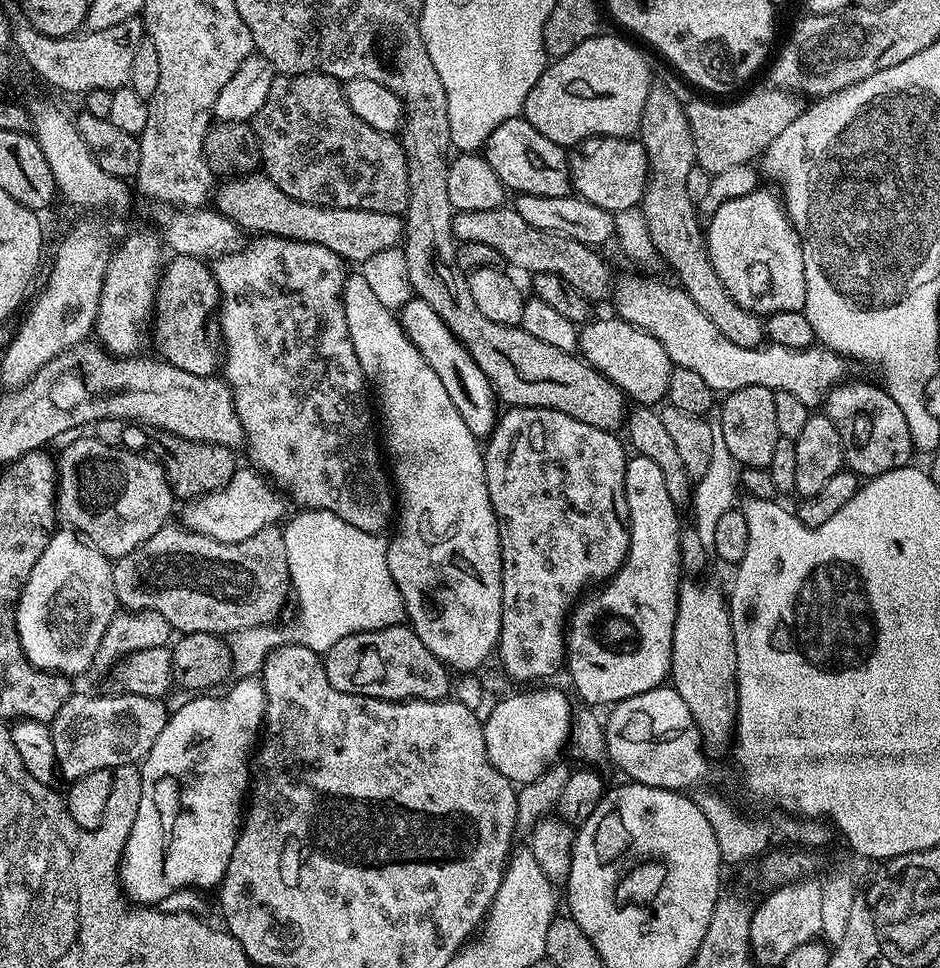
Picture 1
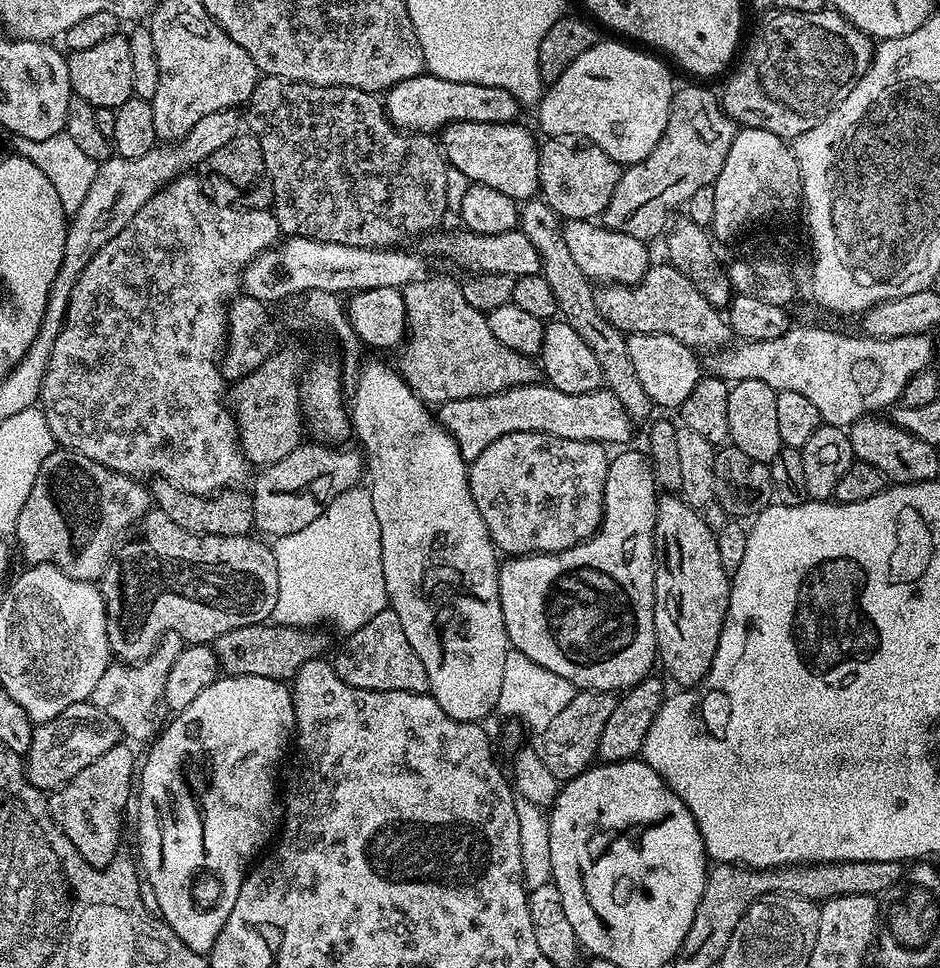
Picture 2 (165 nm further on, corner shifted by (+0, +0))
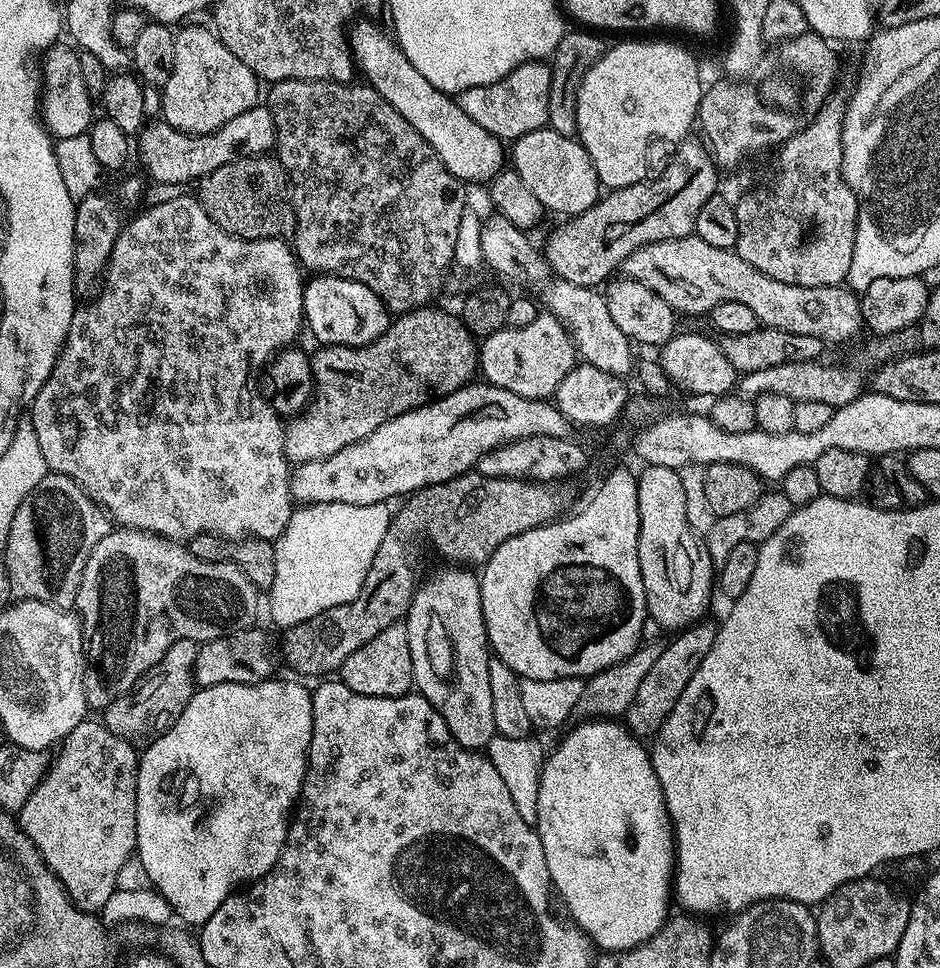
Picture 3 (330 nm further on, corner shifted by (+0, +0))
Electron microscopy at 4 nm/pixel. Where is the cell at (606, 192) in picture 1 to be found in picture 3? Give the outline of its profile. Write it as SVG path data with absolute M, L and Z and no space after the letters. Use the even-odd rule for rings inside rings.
M550 127L522 134L511 141L510 164L518 178L538 197L538 202L549 213L557 212L560 218L581 216L601 199L602 185L584 145L579 139L558 134Z

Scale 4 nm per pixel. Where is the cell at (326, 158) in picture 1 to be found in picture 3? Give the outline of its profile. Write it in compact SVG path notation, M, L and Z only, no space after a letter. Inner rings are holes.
M278 80L269 87L272 89L268 92L266 107L272 111L274 118L278 159L290 177L292 209L296 215L296 231L290 237L290 244L297 261L307 271L309 268L309 273L341 276L347 280L362 282L362 286L378 294L389 313L412 312L435 301L432 299L440 288L444 271L453 267L454 242L458 242L458 226L462 222L462 210L466 203L466 184L465 181L454 178L454 174L450 174L450 170L442 166L438 154L434 154L426 138L422 138L422 134L418 134L418 130L414 130L414 126L410 126L410 122L406 122L406 118L402 118L402 114L398 114L398 110L394 110L390 102L386 102L386 98L379 96L367 83L356 83L336 84L332 80Z

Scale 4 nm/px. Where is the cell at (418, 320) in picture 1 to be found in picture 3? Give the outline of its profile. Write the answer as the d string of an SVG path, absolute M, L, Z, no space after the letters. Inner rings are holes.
M316 274L311 279L304 286L304 322L307 331L312 331L317 345L360 348L377 340L388 328L390 313L384 301L374 294L374 290L362 286L362 282L327 274Z

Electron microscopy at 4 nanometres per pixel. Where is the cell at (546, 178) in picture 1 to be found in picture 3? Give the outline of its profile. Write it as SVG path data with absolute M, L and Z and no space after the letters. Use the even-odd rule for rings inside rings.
M357 19L346 32L359 75L361 72L365 76L361 77L371 88L386 98L386 102L390 102L390 106L394 106L394 110L398 110L398 114L402 114L402 118L406 118L406 122L410 122L410 126L426 138L434 154L438 154L442 166L446 166L454 178L465 182L491 181L505 167L505 145L494 134L482 130L482 126L478 126L478 122L474 122L474 118L470 118L470 114L466 114L466 110L462 110L449 93L430 86L430 82L414 70L395 39L389 33L387 36L372 20L375 19Z

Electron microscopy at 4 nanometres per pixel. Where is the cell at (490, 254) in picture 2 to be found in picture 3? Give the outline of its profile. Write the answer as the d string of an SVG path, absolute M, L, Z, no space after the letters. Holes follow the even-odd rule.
M685 138L675 145L673 152L676 153L669 158L668 165L661 170L660 176L653 175L634 186L611 189L607 195L597 200L594 206L590 206L590 210L586 210L581 216L565 219L561 223L564 224L561 228L554 229L552 237L542 244L544 261L548 264L549 273L555 279L574 282L574 286L596 288L600 283L603 285L613 275L611 272L615 268L617 271L634 250L654 242L677 240L683 236L693 235L698 222L698 210L706 206L711 196L717 195L718 165L707 147L699 139L696 139L697 141L692 139Z

